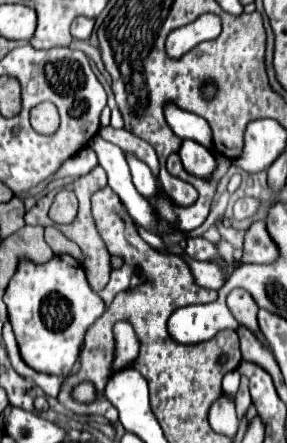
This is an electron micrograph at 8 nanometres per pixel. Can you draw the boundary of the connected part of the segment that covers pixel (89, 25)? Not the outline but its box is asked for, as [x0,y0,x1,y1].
[72,16,96,40]

